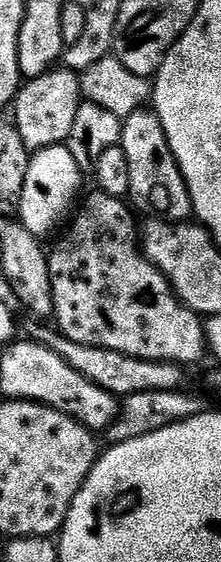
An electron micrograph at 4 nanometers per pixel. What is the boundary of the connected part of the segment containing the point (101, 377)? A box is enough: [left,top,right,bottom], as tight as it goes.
[30,323,185,399]

